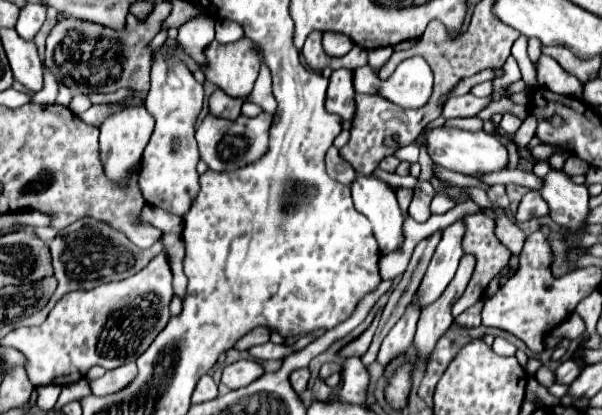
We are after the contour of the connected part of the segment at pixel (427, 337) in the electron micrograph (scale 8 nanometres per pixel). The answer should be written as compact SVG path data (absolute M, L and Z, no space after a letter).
M464 255L460 259L460 267L458 267L454 279L448 283L444 293L434 303L430 303L422 309L416 337L414 337L418 357L428 357L432 347L436 345L436 341L452 325L452 321L454 321L454 317L450 315L452 305L462 297L468 281L472 277L472 271L474 271L474 255Z

